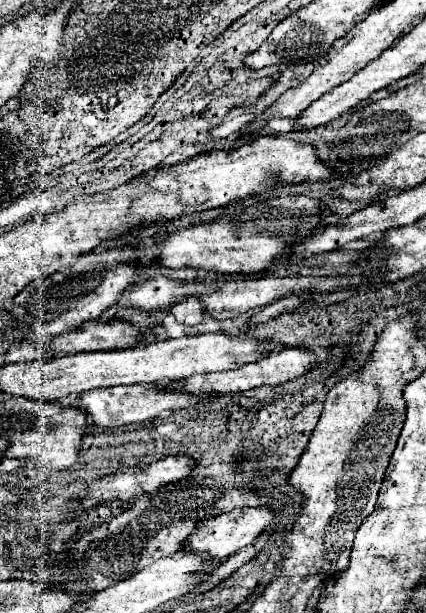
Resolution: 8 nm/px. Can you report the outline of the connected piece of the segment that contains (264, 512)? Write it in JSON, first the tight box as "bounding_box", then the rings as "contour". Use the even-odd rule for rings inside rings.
{"bounding_box":[186,506,274,560],"contour":[[[256,506],[256,508],[236,508],[232,512],[214,516],[210,520],[202,520],[198,522],[196,530],[190,534],[190,538],[186,540],[186,548],[190,550],[208,550],[208,554],[212,554],[214,558],[226,560],[230,554],[238,552],[240,548],[252,544],[266,528],[268,524],[274,520],[274,510],[270,506]]]}

